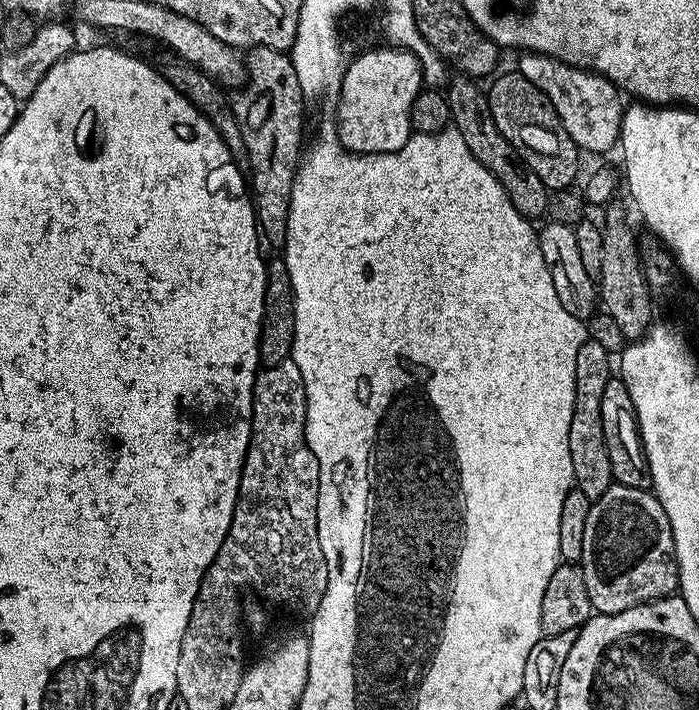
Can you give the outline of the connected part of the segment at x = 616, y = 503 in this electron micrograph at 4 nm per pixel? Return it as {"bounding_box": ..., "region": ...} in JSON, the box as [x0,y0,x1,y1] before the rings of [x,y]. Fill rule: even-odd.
{"bounding_box":[578,482,680,616],"region":[[[613,482],[606,490],[606,494],[602,494],[597,500],[592,501],[590,514],[586,514],[586,535],[582,538],[582,558],[578,563],[586,578],[586,594],[590,594],[593,609],[602,616],[618,614],[622,610],[630,610],[639,604],[645,604],[651,600],[660,600],[664,596],[671,596],[680,587],[680,567],[676,564],[676,547],[674,546],[674,534],[670,530],[670,518],[666,518],[666,510],[662,510],[662,506],[656,501],[655,495],[646,488],[622,486]]]}

